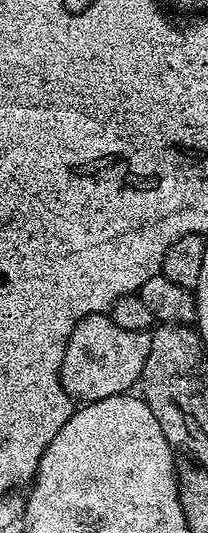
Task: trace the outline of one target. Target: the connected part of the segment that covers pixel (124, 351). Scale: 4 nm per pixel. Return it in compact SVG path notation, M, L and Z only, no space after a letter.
M106 314L85 316L72 330L64 350L64 362L61 370L64 390L75 402L125 396L133 389L130 388L133 384L135 387L141 381L144 362L148 362L148 350L152 350L152 338L149 331L124 330L123 327L116 326L116 322Z

